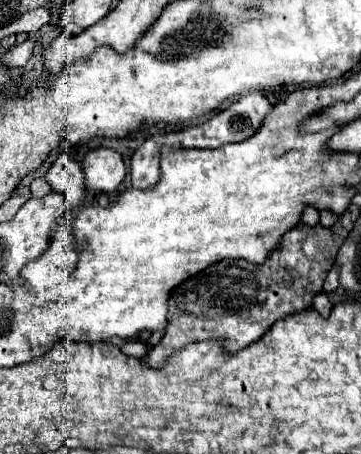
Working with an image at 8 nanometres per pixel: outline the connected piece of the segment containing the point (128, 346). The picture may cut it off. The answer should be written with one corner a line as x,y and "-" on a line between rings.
131,339
131,341
127,341
127,343
121,347
121,351
125,351
125,355
131,355
131,357
139,357
139,359
143,359
143,357
149,353
149,345
143,343
143,341

